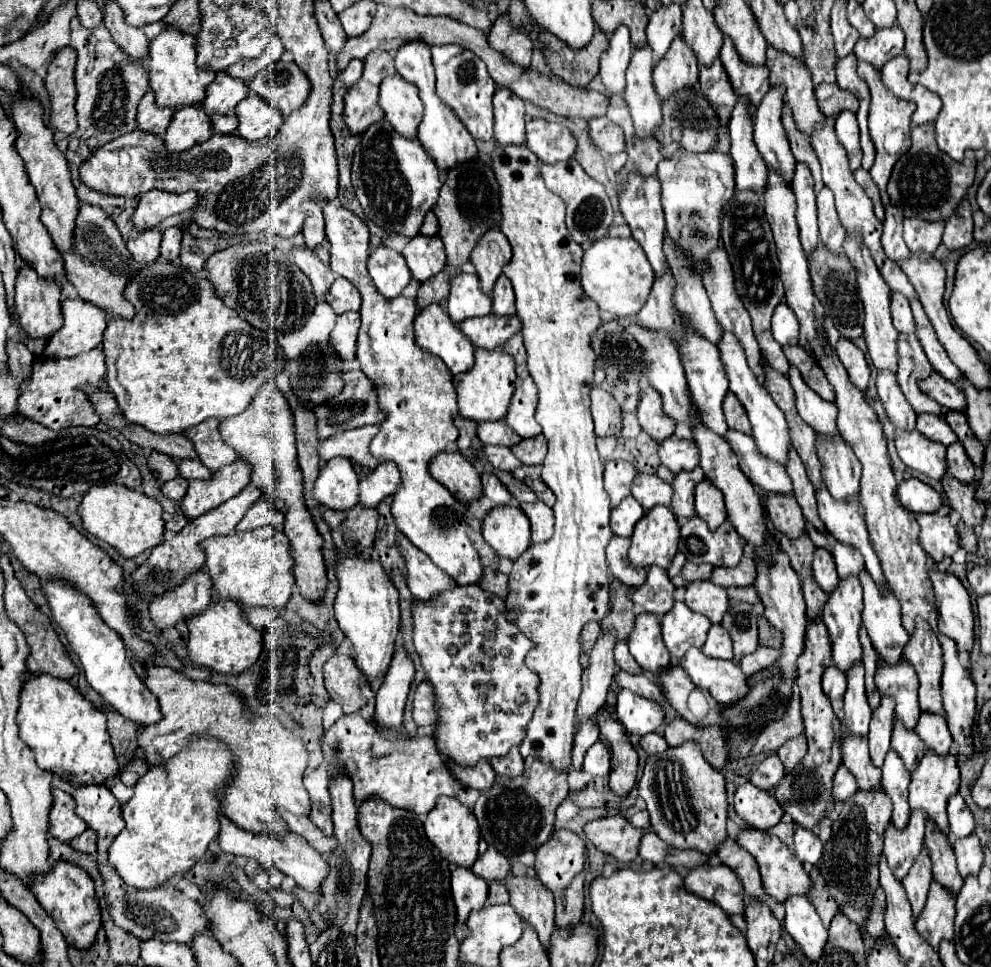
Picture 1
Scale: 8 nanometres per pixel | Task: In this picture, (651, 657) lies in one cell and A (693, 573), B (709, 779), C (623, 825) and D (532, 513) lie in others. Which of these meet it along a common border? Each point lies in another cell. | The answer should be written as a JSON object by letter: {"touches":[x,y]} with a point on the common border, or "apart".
{"A":"apart","B":"apart","C":"apart","D":"apart"}

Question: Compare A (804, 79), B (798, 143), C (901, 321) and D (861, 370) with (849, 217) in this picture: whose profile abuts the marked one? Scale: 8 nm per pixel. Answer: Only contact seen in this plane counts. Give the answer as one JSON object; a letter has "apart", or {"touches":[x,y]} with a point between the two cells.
{"A":{"touches":[818,125]},"B":{"touches":[818,160]},"C":{"touches":[902,294]},"D":"apart"}

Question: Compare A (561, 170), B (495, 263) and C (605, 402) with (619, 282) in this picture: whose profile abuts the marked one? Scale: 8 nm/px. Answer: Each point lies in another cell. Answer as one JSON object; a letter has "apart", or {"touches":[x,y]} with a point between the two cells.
{"A":{"touches":[591,243]},"B":"apart","C":"apart"}

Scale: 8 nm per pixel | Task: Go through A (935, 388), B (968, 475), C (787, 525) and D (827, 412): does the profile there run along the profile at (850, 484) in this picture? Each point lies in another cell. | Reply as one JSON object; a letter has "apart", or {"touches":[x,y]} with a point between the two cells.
{"A":"apart","B":"apart","C":"apart","D":{"touches":[827,436]}}

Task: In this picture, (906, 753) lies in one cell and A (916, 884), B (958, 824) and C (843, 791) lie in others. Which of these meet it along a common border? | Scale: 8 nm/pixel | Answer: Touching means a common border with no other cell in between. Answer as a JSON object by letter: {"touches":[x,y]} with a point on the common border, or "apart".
{"A":"apart","B":"apart","C":"apart"}

